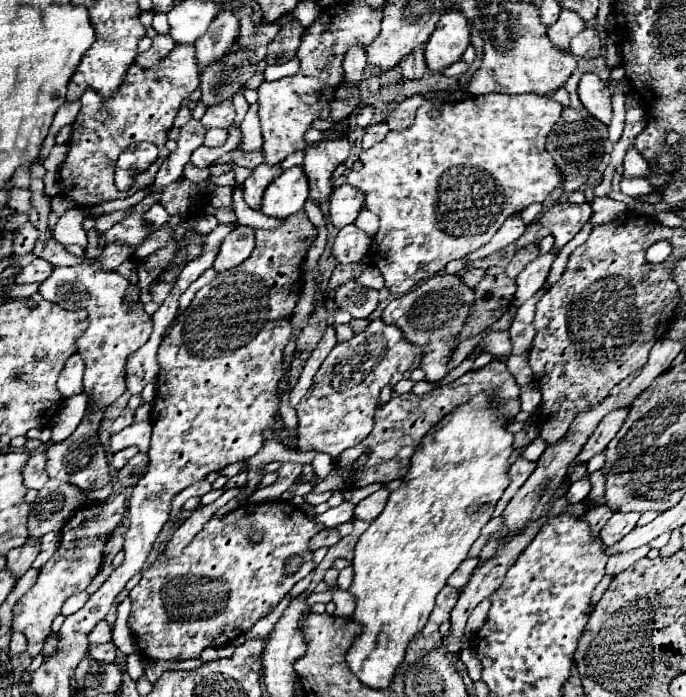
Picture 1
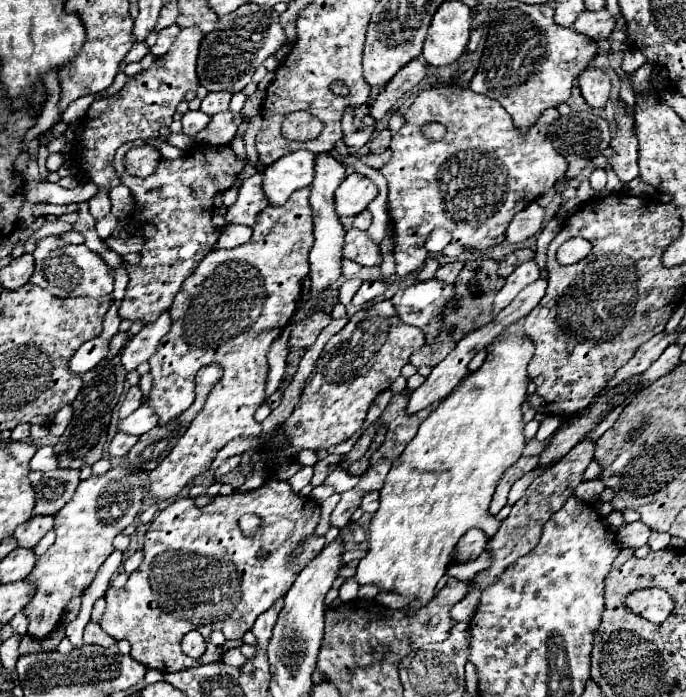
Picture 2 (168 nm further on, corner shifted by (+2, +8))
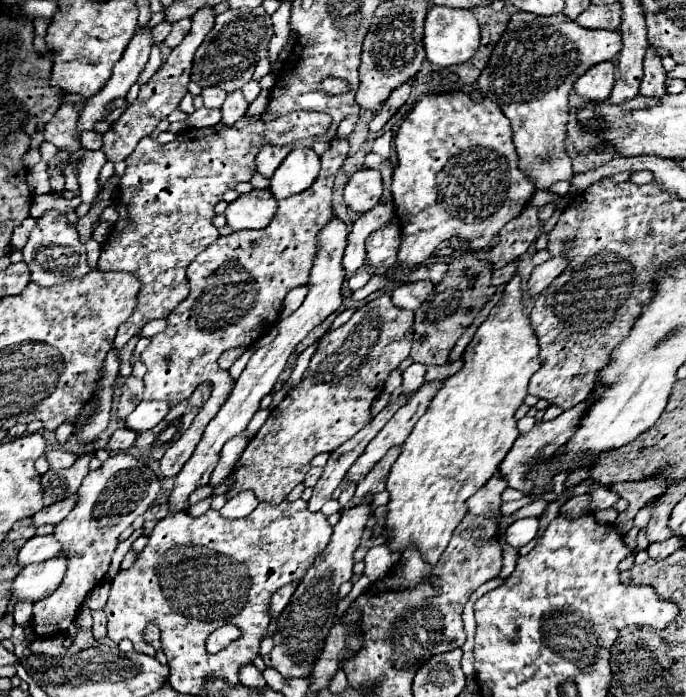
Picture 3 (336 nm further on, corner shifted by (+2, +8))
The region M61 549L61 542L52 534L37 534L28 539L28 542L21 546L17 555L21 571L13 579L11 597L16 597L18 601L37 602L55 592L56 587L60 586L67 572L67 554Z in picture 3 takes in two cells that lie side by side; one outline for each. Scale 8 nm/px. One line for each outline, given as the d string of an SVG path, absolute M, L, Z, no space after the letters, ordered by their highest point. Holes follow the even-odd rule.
M52 534L33 536L28 539L17 555L17 561L21 568L34 563L40 563L52 558L58 552L61 552L62 545L59 540Z
M65 551L58 552L44 562L24 566L13 579L11 597L16 597L18 601L34 602L47 598L60 586L66 572Z

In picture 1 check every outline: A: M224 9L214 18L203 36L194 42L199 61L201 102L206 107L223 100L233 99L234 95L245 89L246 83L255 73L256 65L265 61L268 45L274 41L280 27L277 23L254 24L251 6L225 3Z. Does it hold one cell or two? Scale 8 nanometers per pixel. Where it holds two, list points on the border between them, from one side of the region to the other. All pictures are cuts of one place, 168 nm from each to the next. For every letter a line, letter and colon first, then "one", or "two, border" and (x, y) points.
A: two, border (224, 8), (226, 7), (238, 19), (237, 35), (219, 60), (200, 68)

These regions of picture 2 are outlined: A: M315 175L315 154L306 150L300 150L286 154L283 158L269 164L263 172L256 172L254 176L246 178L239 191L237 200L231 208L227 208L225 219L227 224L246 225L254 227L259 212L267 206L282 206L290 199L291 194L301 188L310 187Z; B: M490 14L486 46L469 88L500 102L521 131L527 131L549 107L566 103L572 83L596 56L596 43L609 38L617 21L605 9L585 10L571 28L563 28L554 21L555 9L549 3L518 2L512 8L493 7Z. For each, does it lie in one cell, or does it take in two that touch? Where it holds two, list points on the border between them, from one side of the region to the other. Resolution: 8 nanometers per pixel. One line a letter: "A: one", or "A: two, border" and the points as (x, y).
A: two, border (263, 172), (262, 190), (269, 204)
B: two, border (571, 27), (583, 33), (595, 43)

